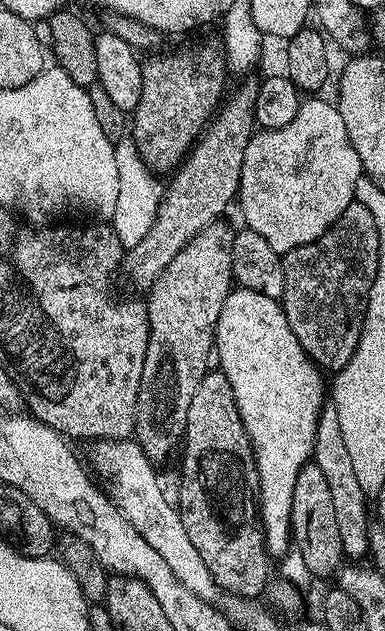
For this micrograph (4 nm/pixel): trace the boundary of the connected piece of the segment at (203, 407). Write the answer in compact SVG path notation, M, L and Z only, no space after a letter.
M219 369L205 372L191 405L187 408L187 425L183 440L185 457L181 461L181 503L179 510L181 520L191 537L191 545L199 549L203 565L211 569L221 590L242 597L257 597L261 586L269 579L269 562L271 556L265 547L265 534L261 523L259 506L259 488L261 479L257 475L257 462L253 456L253 442L249 439L247 429L239 417L239 405L231 389L231 381Z

